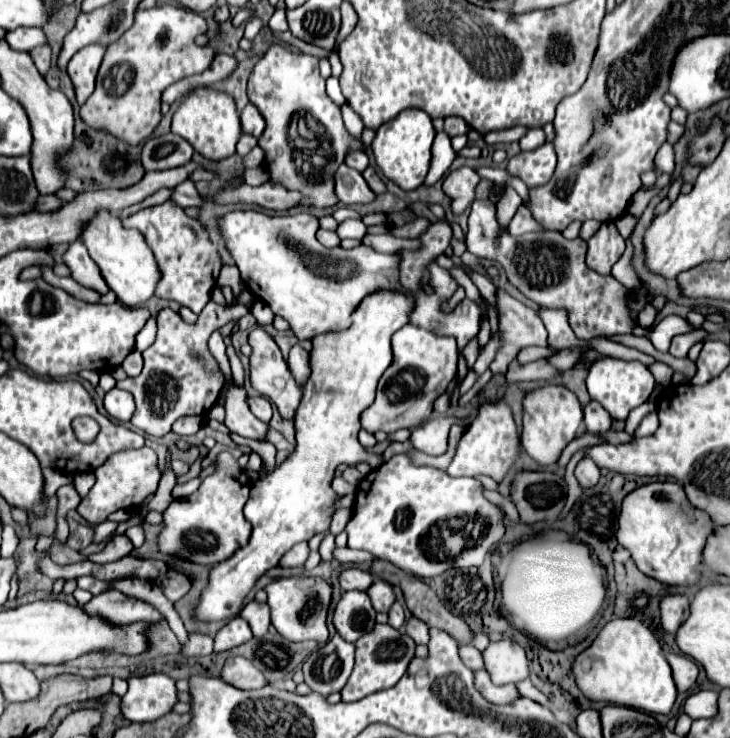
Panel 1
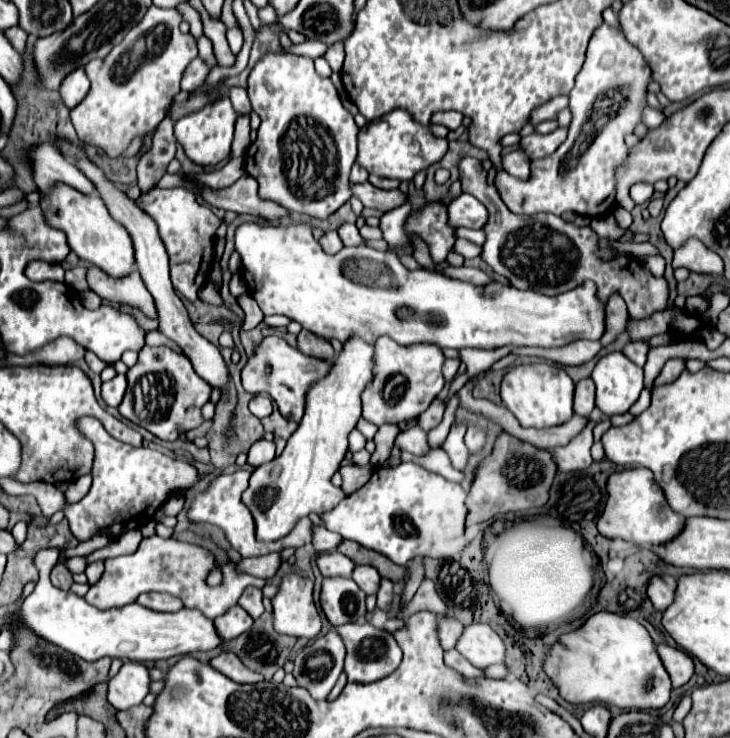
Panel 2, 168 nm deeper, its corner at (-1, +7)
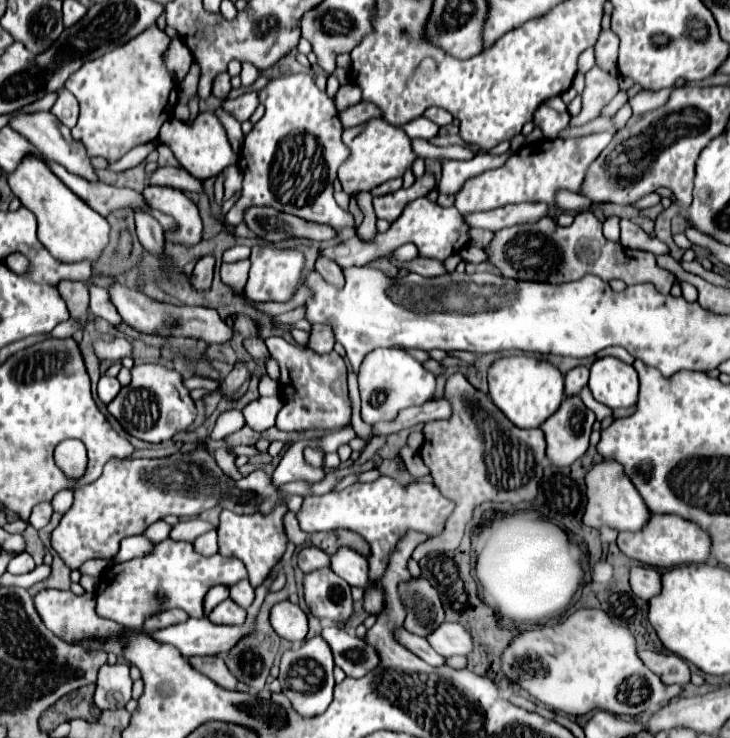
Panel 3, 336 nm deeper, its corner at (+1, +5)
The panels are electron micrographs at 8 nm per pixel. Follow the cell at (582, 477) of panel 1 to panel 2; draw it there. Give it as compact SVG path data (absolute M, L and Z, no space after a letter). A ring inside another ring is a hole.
M590 421L588 427L580 435L576 435L568 445L554 449L554 459L560 471L580 471L580 469L588 469L594 463L590 455L592 429L594 429L594 423Z

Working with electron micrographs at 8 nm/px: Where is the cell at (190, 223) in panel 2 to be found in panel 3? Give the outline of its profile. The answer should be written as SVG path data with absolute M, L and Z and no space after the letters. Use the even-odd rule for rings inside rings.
M148 185L144 189L144 197L152 209L158 209L176 219L178 231L166 233L166 241L194 245L202 237L202 221L196 205L174 187L154 187Z

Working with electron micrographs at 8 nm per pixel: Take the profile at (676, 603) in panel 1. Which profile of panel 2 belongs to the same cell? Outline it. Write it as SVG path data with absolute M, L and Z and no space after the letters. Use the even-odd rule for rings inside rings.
M670 575L652 577L650 585L648 585L648 597L650 597L654 609L664 613L664 609L668 609L676 597L676 579Z

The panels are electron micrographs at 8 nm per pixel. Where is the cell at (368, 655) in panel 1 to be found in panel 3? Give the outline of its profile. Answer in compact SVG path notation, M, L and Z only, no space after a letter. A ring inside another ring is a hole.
M334 625L322 629L322 637L332 649L334 663L348 675L348 677L362 677L378 665L378 653L374 647L366 645L364 639L356 635L344 633Z

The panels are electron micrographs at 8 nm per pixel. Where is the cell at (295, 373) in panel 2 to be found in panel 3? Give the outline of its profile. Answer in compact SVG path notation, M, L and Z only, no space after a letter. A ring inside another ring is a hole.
M268 337L266 341L268 351L280 363L280 395L284 407L276 417L276 427L282 431L306 431L306 429L320 429L320 431L334 431L342 429L350 423L352 405L348 397L346 385L346 363L344 359L332 351L326 355L318 355L310 349L296 347L282 337Z

